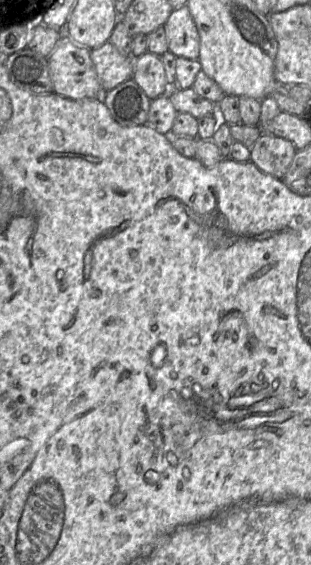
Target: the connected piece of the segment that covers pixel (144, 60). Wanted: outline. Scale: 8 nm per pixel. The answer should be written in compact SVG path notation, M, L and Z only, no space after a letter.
M149 51L133 58L133 79L150 100L168 93L165 69L160 56Z

